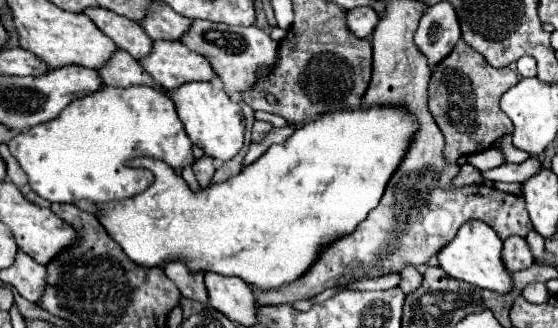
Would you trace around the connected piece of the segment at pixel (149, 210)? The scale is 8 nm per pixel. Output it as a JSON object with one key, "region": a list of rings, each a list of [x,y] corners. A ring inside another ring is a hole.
{"region":[[[371,106],[367,110],[341,108],[341,112],[327,112],[297,128],[285,142],[271,144],[259,160],[245,166],[237,176],[201,188],[199,192],[193,192],[169,164],[153,158],[133,158],[129,162],[131,166],[143,166],[153,172],[153,184],[129,200],[95,204],[99,208],[97,218],[105,224],[109,236],[121,244],[123,252],[143,268],[163,268],[167,262],[181,260],[189,272],[237,276],[257,290],[273,290],[299,280],[329,244],[355,232],[357,224],[377,208],[417,128],[415,116],[403,106]]]}

